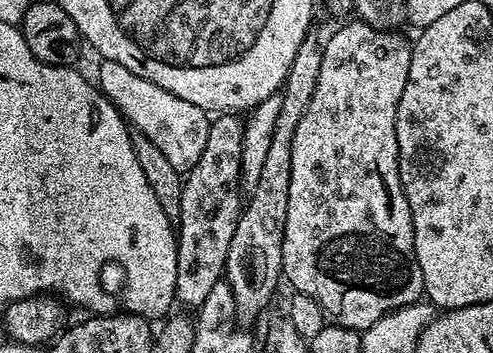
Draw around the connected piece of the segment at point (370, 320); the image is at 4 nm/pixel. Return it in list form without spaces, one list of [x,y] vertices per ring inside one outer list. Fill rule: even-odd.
[[[359,19],[349,20],[339,27],[341,28],[323,44],[320,77],[316,80],[312,99],[308,101],[308,107],[304,109],[300,125],[296,125],[296,133],[292,137],[292,181],[288,185],[288,217],[284,221],[282,274],[285,282],[290,282],[297,294],[312,297],[312,301],[321,305],[323,311],[337,326],[361,333],[367,331],[376,321],[380,321],[380,317],[384,317],[390,311],[407,307],[409,303],[417,303],[424,295],[420,265],[414,252],[412,213],[404,197],[404,189],[400,185],[396,145],[396,109],[400,105],[400,93],[404,93],[404,85],[408,85],[408,65],[412,47],[408,39],[406,41],[398,35],[399,32],[376,30]]]

